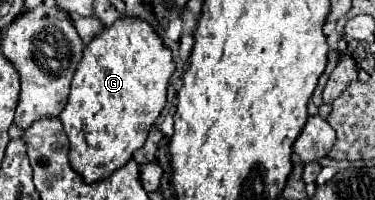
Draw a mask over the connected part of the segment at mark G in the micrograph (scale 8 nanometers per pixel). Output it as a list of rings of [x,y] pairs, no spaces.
[[[121,17],[111,27],[101,29],[99,35],[83,49],[83,59],[71,81],[71,95],[61,111],[59,119],[69,137],[69,157],[77,173],[87,181],[99,181],[109,177],[115,169],[123,167],[133,151],[143,147],[147,141],[149,129],[165,107],[165,95],[169,79],[175,71],[175,61],[171,49],[163,45],[163,39],[157,31],[139,17]]]

